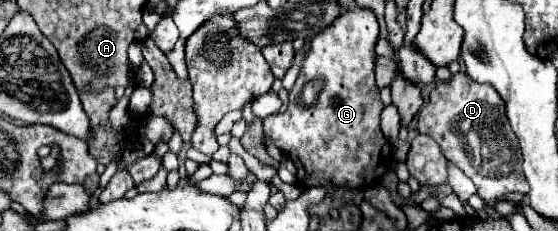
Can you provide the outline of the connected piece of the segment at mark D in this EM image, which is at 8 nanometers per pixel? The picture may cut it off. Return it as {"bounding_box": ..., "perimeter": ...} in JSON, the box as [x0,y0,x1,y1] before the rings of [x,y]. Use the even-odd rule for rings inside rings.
{"bounding_box":[419,71,529,207],"perimeter":[[[459,71],[449,81],[437,81],[429,95],[429,103],[419,111],[419,133],[435,139],[443,155],[457,163],[459,169],[475,183],[477,195],[487,207],[507,195],[529,193],[529,185],[521,173],[521,151],[517,137],[507,121],[505,103],[489,83],[475,83],[467,73]]]}

